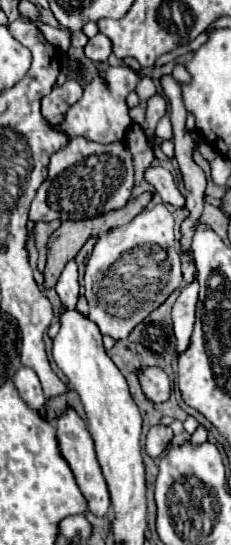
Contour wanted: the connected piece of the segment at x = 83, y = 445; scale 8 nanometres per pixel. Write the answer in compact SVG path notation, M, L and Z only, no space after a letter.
M67 407L65 413L61 417L57 417L57 443L59 443L61 457L71 467L75 481L77 481L79 489L83 491L83 495L89 503L89 511L97 517L103 517L111 505L109 503L109 491L105 487L105 479L101 475L101 467L99 467L97 457L95 457L95 447L93 447L93 439L91 439L91 433L87 429L87 423L77 415L77 411L73 407Z

